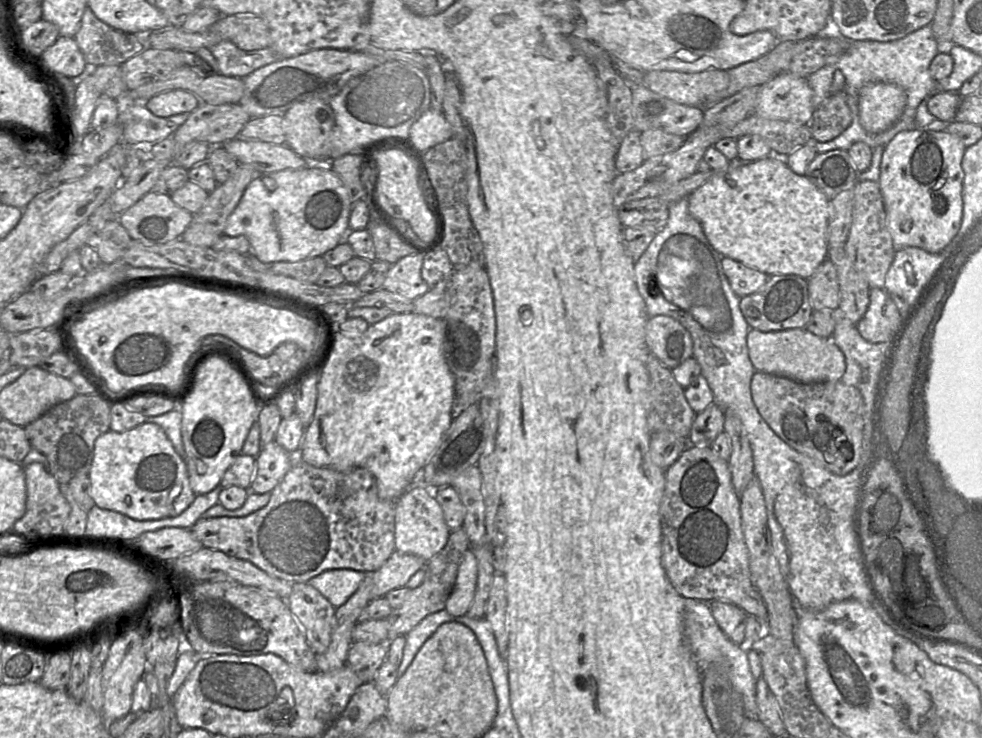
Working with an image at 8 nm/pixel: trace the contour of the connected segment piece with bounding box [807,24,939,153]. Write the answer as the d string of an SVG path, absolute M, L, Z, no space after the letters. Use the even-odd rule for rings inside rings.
M931 24L894 41L850 41L849 49L838 62L822 67L807 78L813 91L812 105L816 109L829 95L831 95L834 72L836 70L842 71L845 77L843 90L847 94L847 104L852 113L852 122L850 126L838 137L829 142L812 142L816 151L818 153L836 149L848 151L856 142L864 142L871 148L877 146L885 147L896 134L901 132L904 128L913 126L919 104L930 93L937 94L935 93L935 89L937 89L938 81L932 77L929 68L933 58L938 53L938 43L933 35ZM871 82L896 84L900 86L907 95L906 108L900 119L891 128L879 134L868 133L860 123L860 91L865 84Z

